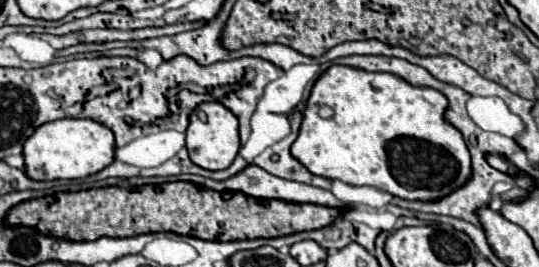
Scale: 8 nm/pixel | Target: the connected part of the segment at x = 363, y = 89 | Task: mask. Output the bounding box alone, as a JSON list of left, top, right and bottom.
[290,64,470,200]

